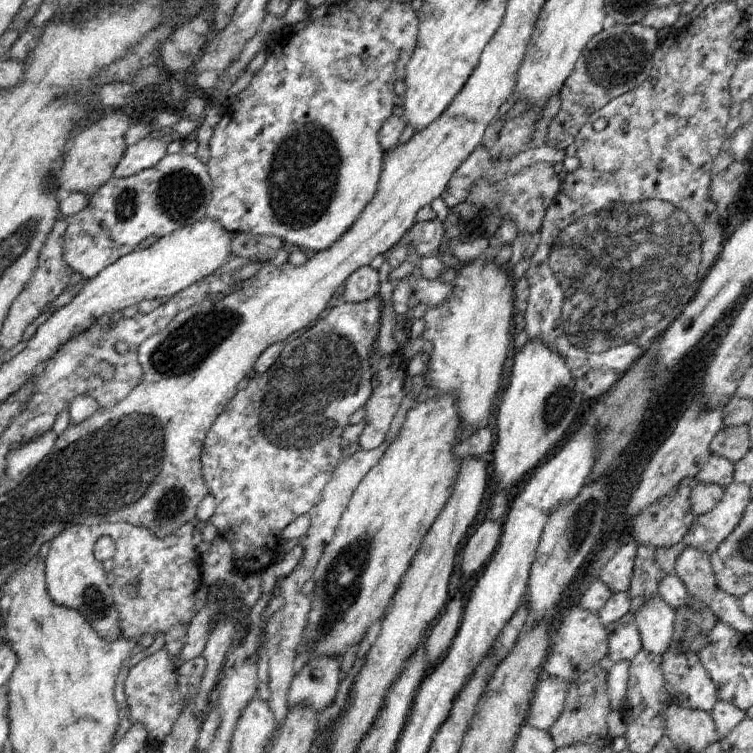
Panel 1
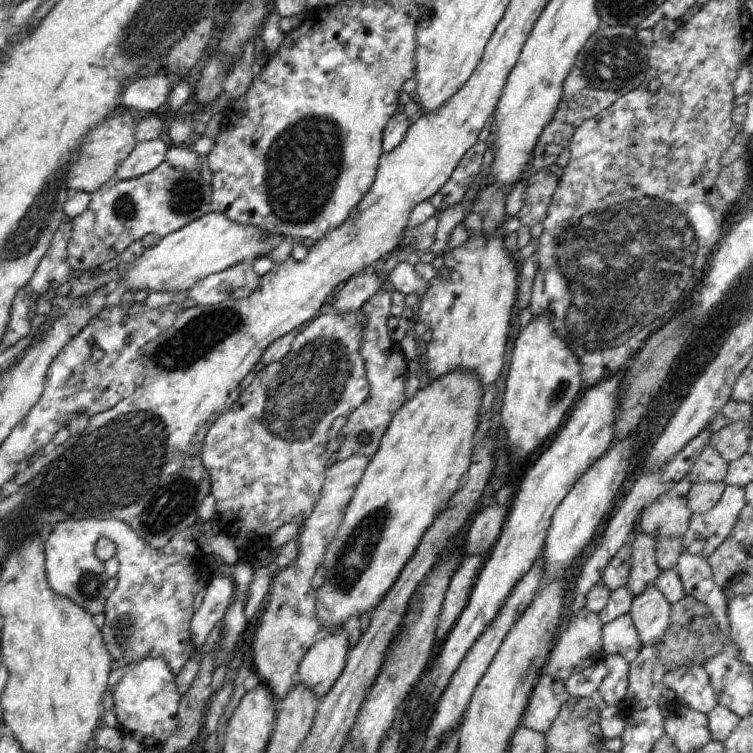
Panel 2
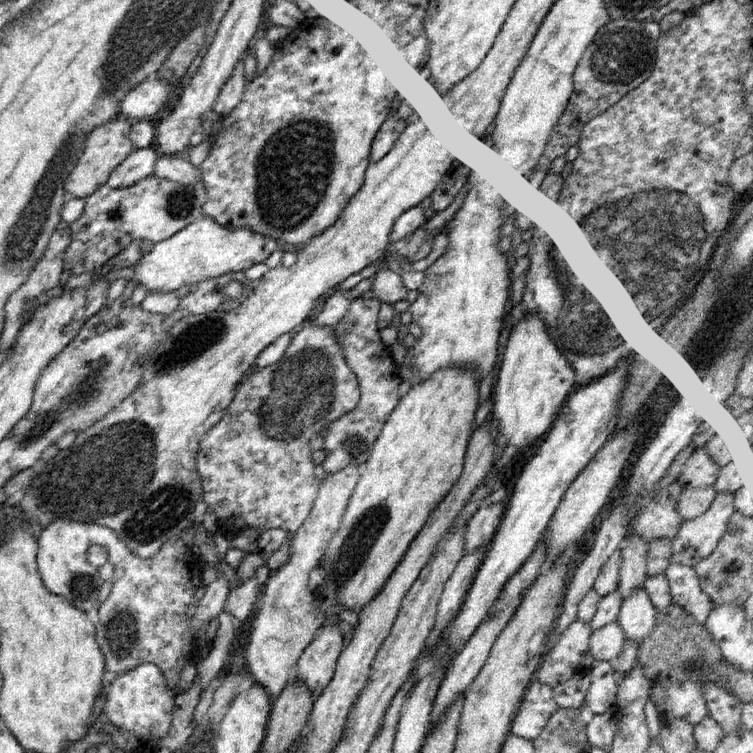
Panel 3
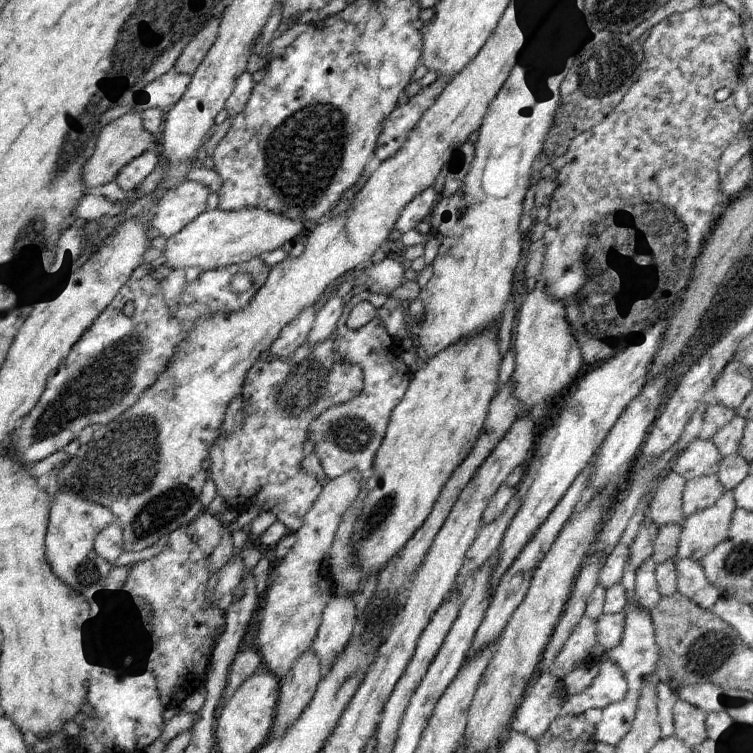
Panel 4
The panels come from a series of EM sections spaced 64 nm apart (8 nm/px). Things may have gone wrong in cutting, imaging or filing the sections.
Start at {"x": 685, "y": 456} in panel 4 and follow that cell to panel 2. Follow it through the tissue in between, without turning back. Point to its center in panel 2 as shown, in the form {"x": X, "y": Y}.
{"x": 711, "y": 467}

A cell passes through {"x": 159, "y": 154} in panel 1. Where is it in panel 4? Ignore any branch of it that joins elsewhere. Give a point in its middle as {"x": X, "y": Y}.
{"x": 132, "y": 176}

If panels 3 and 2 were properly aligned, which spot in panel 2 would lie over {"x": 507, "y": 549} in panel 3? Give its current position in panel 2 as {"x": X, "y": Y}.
{"x": 515, "y": 543}

